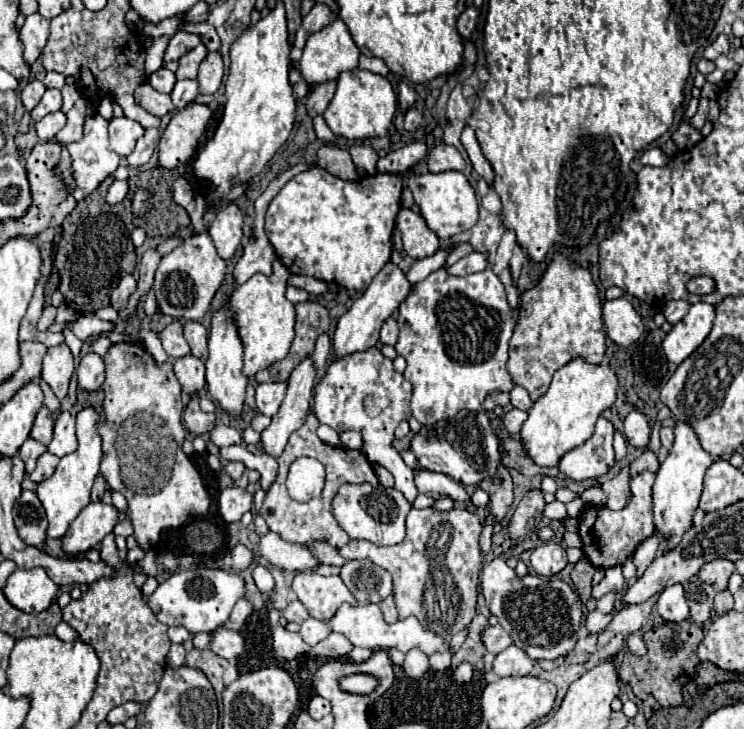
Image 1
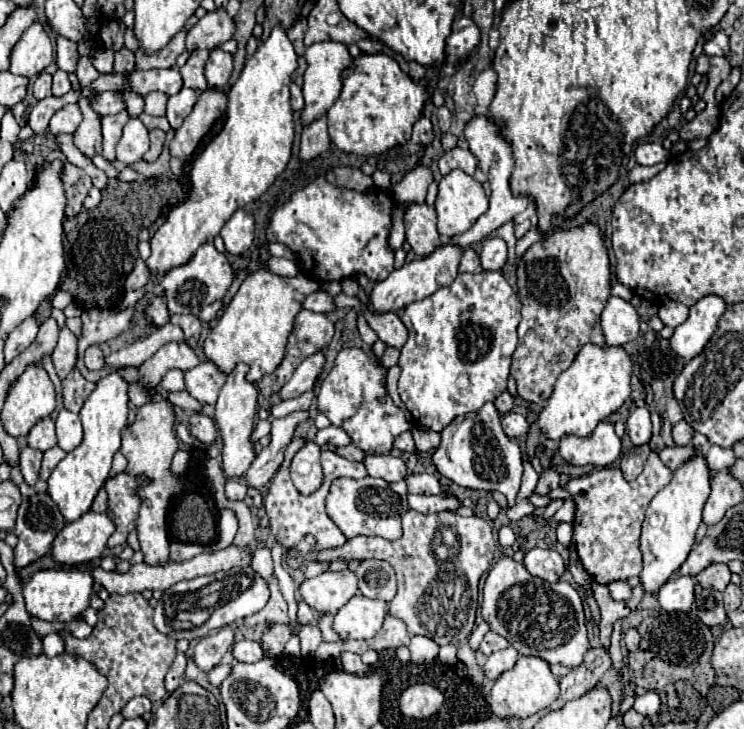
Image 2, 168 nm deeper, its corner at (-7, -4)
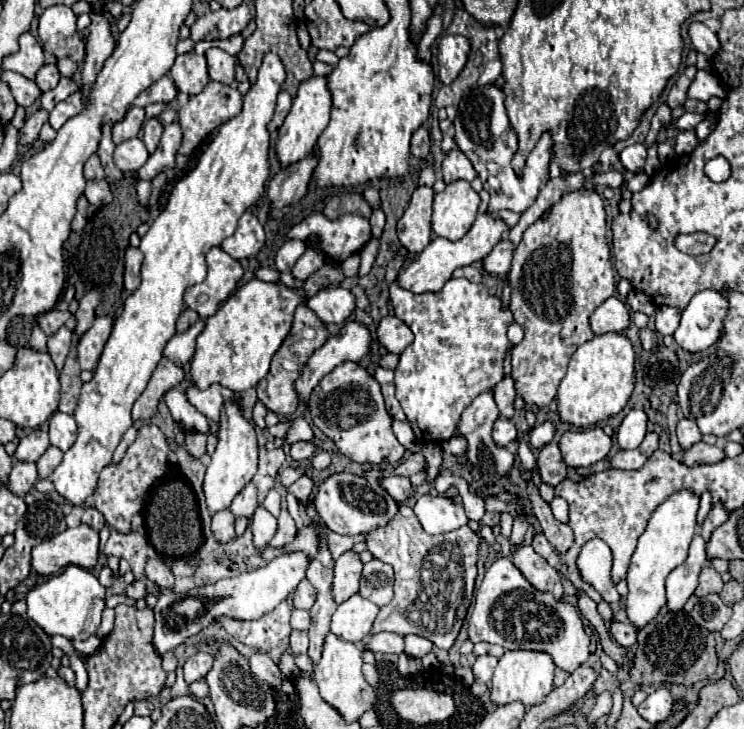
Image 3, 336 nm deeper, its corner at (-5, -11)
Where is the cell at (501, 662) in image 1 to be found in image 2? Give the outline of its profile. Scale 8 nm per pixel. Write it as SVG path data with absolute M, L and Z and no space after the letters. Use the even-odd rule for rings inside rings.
M507 647L507 649L491 653L489 659L487 659L487 663L483 665L485 677L487 679L497 679L503 671L507 671L507 669L511 669L515 665L517 657L519 657L519 653L513 647Z

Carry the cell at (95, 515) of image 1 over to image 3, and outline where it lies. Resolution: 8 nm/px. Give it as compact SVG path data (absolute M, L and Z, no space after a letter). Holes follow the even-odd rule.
M87 524L67 528L53 540L33 548L33 570L49 576L59 574L69 564L93 568L99 556L99 532Z

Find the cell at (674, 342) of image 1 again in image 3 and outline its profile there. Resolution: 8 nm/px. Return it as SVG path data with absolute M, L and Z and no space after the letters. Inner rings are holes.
M701 290L695 294L683 310L681 326L673 334L675 344L691 354L707 350L719 336L727 306L727 298L715 290Z

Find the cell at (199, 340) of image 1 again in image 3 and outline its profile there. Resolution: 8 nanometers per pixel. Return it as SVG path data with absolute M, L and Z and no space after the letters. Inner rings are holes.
M183 310L183 314L177 318L177 332L185 332L185 330L189 330L189 326L193 324L193 322L197 322L197 312L193 312L193 310Z

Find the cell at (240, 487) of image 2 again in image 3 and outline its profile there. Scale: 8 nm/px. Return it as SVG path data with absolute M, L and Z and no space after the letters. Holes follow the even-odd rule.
M229 508L217 512L213 516L211 528L213 528L213 534L217 536L217 540L229 542L235 536L235 514Z

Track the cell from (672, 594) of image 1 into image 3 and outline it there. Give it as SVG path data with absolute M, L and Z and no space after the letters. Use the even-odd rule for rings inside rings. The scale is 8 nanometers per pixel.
M697 534L689 546L687 560L667 576L667 608L677 612L697 588L697 576L705 564L705 540Z

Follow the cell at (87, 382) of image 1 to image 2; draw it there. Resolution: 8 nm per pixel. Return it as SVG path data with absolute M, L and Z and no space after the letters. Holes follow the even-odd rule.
M99 345L87 347L87 351L85 351L85 367L91 369L91 371L99 371L99 369L103 369L103 365L105 365L105 361L103 361L103 353L101 353Z

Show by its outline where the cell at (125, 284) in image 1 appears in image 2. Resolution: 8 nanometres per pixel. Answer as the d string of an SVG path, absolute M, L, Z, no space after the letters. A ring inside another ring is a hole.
M139 259L139 261L135 263L135 269L131 271L131 275L129 275L127 281L125 281L125 291L141 289L141 287L145 287L147 283L149 283L149 271L147 271L147 267L145 267L145 261Z

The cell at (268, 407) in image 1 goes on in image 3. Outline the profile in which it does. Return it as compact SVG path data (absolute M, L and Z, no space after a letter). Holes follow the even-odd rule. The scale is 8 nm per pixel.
M347 322L337 336L331 336L313 356L307 360L303 372L295 380L295 392L301 402L309 402L309 394L321 380L341 362L359 362L369 354L371 336L369 330L359 322Z

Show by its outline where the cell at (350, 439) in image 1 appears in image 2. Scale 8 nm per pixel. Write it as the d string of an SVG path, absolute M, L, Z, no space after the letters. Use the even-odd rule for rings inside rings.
M329 425L327 429L319 429L319 431L317 431L313 443L317 443L317 445L325 445L325 443L349 445L349 443L351 443L351 437L349 437L343 429L339 429L339 427L335 427L335 425Z

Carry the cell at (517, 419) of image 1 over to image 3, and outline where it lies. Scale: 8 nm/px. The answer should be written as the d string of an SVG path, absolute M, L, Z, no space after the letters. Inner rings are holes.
M499 416L495 426L493 426L493 440L499 444L499 446L509 446L513 440L517 440L517 428L511 420Z

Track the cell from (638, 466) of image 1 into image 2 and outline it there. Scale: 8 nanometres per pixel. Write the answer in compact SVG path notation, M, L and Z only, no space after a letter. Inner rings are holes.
M685 445L685 447L665 447L661 453L659 453L659 457L661 457L661 461L669 467L669 469L677 469L679 465L683 465L683 463L687 463L691 457L695 457L699 453L699 449L697 447L689 447L689 445Z

